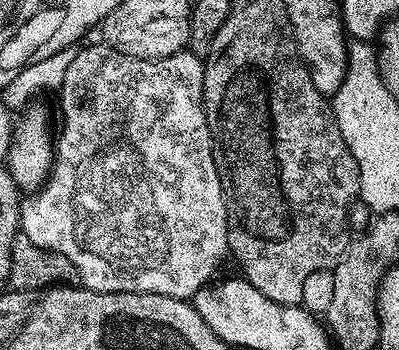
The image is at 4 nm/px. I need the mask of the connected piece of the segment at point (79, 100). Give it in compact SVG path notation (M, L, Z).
M108 45L101 47L82 46L77 52L75 61L67 68L64 74L62 85L56 92L57 99L61 102L61 132L56 132L55 146L53 149L53 170L49 172L49 178L45 180L43 186L36 193L24 200L21 205L21 226L20 234L32 241L36 246L43 249L53 250L55 253L62 254L71 261L77 270L77 279L90 291L138 291L139 293L163 293L163 297L175 297L186 301L192 300L193 294L201 287L206 286L214 278L213 270L220 263L221 258L226 258L229 242L227 241L227 209L225 208L225 194L221 188L221 178L217 172L217 156L215 154L215 144L213 134L209 132L209 122L205 116L205 98L203 97L203 77L205 76L205 64L202 56L194 55L189 49L182 49L173 55L168 55L162 59L136 59L130 55L124 55L123 52L115 50Z

